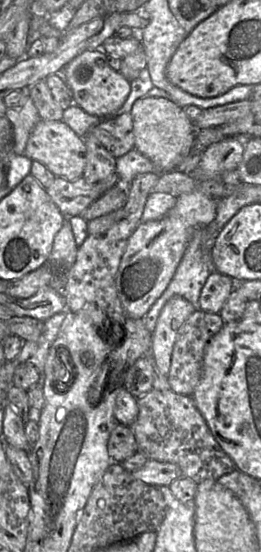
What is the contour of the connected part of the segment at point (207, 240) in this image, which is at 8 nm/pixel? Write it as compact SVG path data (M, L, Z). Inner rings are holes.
M209 227L194 232L170 284L143 318L146 329L152 334L161 310L171 298L180 296L199 308L201 290L213 272L211 248L216 236L210 232Z

